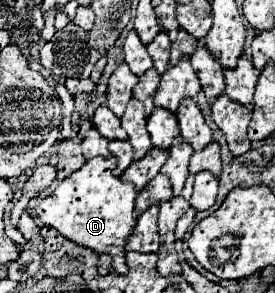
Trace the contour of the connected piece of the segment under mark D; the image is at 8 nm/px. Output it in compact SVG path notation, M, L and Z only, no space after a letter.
M94 157L88 159L78 171L66 177L52 195L38 201L34 213L44 225L54 227L66 239L78 245L90 247L96 253L108 253L112 257L112 267L118 273L126 273L126 243L136 225L134 199L136 187L124 183L112 171L116 167L116 157Z

